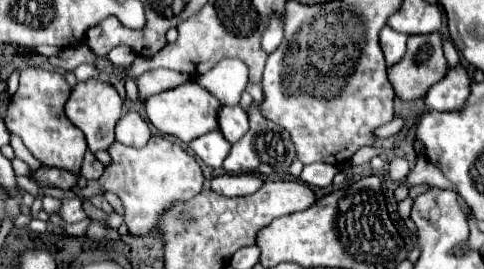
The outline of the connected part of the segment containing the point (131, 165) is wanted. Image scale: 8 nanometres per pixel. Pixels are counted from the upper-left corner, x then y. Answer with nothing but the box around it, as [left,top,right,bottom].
[71,135,203,235]

